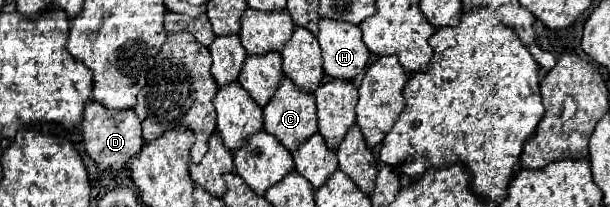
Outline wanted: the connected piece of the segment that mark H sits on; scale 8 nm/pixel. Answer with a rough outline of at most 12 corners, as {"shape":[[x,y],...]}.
{"shape":[[321,20],[323,70],[355,80],[371,54],[357,26]]}

